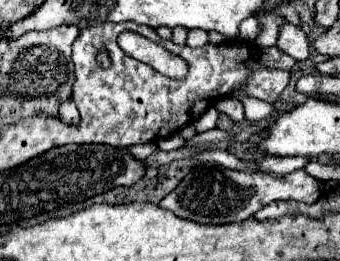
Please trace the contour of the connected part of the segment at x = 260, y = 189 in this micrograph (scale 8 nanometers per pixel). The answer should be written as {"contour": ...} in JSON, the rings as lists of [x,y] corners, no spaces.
{"contour":[[[203,164],[193,168],[173,192],[169,192],[159,206],[171,210],[179,218],[187,218],[199,224],[229,224],[243,222],[251,218],[259,208],[275,200],[297,200],[313,204],[323,192],[323,182],[309,176],[305,170],[295,170],[291,174],[247,174],[223,168],[219,164]]]}

